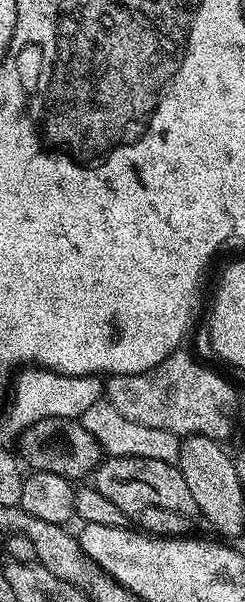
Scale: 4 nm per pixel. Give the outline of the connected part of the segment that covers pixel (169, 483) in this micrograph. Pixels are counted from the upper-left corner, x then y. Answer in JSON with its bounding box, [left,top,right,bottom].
[90,456,201,536]

